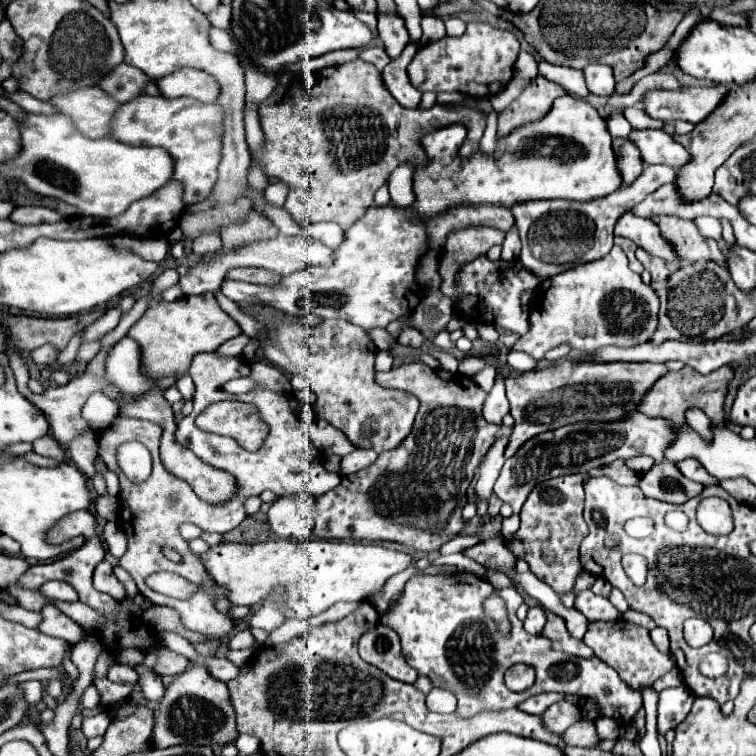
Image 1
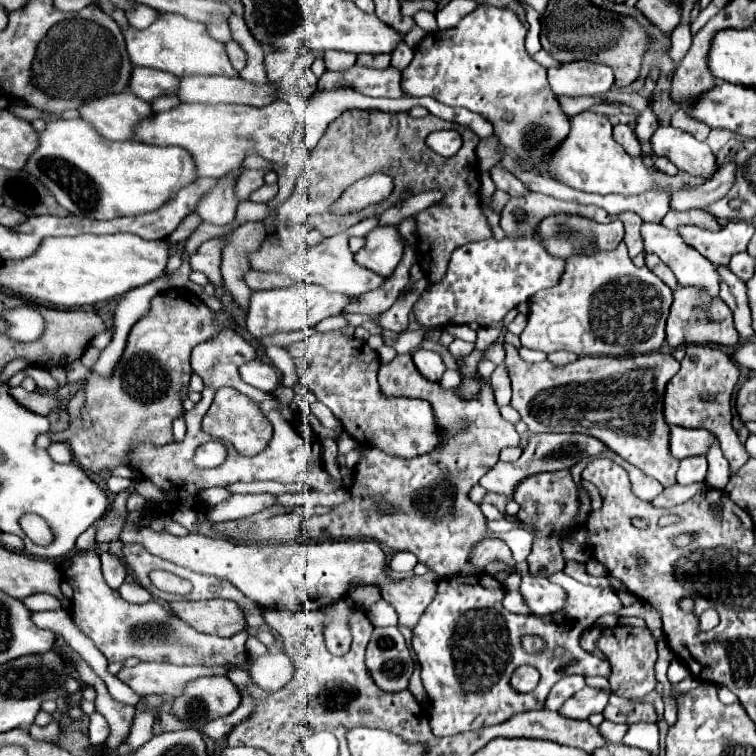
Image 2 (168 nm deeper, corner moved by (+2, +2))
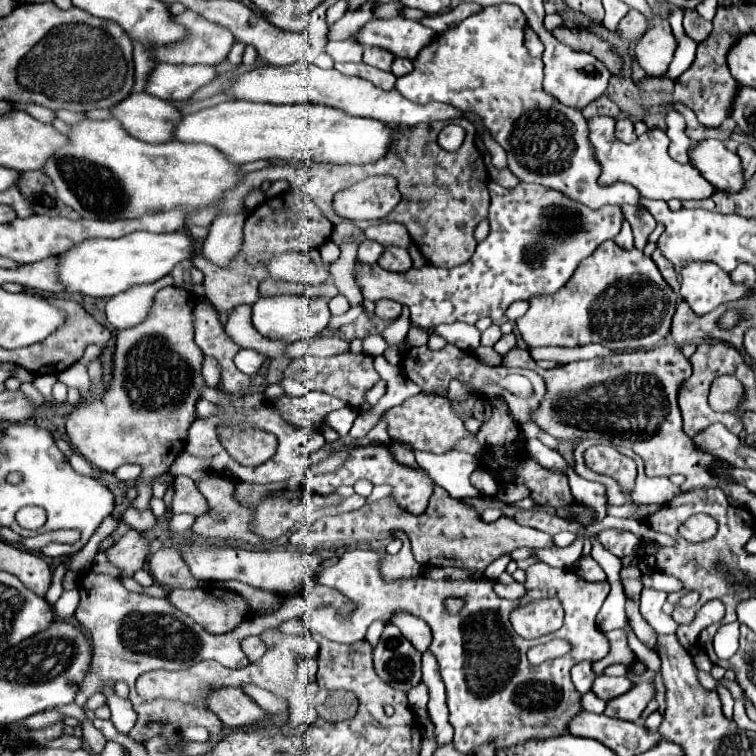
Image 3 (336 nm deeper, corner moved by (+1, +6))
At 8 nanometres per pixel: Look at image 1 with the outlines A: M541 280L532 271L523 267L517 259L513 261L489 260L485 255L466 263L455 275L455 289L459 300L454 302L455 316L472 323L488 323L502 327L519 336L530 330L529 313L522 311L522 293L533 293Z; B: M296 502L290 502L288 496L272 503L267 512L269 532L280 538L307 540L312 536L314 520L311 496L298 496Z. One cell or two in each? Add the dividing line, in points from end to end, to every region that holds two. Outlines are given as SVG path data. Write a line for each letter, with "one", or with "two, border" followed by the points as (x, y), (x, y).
A: one
B: one

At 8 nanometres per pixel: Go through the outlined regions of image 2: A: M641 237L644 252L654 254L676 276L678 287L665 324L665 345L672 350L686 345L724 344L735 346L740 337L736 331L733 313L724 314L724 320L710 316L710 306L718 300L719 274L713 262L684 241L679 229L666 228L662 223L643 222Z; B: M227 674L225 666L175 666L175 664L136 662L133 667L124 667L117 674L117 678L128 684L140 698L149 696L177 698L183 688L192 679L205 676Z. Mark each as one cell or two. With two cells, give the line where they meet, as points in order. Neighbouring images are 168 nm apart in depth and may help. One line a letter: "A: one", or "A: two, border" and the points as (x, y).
A: two, border (678, 285), (698, 285), (712, 295), (717, 296)
B: one

